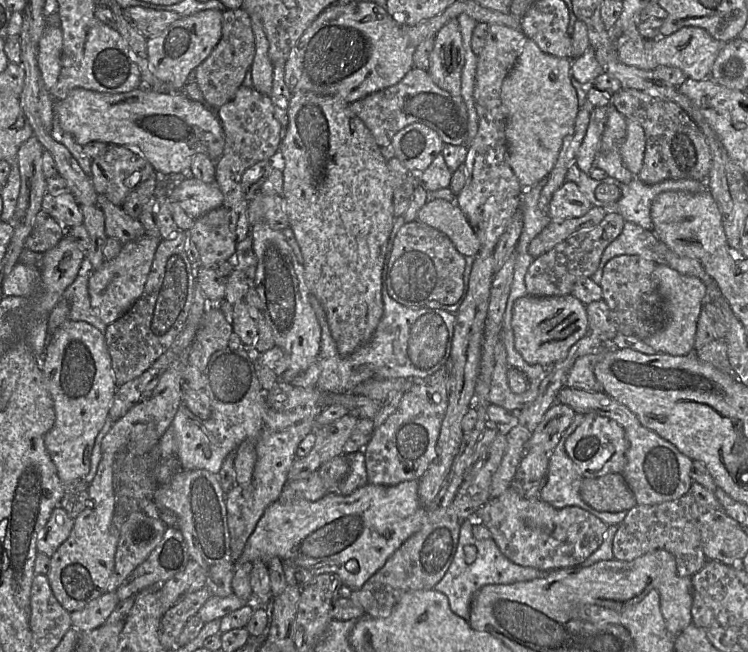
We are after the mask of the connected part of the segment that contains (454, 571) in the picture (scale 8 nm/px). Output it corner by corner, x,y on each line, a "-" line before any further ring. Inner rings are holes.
467,518
461,525
453,561
443,578
434,587
435,590
447,596
450,609
466,621
470,617
471,601
483,586
530,581
543,576
547,572
515,564
500,551
492,538
486,540
474,538
472,534
472,526
474,523
474,518
-
466,545
474,545
477,548
477,557
472,563
467,563
465,560
464,547

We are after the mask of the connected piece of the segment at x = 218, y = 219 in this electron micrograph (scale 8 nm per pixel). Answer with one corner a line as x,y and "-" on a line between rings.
225,207
211,210
195,219
187,233
199,252
197,265
216,268
220,262
235,256
238,242
230,231
230,220
230,212

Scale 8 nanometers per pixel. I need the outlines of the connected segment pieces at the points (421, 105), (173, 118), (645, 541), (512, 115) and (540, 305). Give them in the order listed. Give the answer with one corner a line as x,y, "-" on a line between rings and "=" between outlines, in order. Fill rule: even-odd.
416,67
412,68
399,83
351,103
350,109
363,121
380,148
390,145
397,132
413,123
425,124
433,129
445,144
465,145
468,137
468,114
462,96
453,96
441,89
433,82
427,71
=
141,85
130,92
114,94
74,88
63,100
54,100
53,112
60,127
79,145
99,141
124,146
147,159
160,176
188,173
193,157
199,153
217,160
225,146
225,133
219,118
198,101
190,99
183,91
164,94
=
690,492
659,504
637,504
618,525
612,543
613,556
621,561
631,561
657,549
666,550
675,557
678,575
691,577
707,562
701,544
699,520
702,513
=
526,38
513,69
503,81
501,101
505,109
508,163
523,188
531,188
548,176
564,138
574,126
579,102
570,77
572,60
543,52
=
572,295
558,297
524,296
513,305
512,330
515,349
530,365
543,367
566,358
570,348
590,331
585,304

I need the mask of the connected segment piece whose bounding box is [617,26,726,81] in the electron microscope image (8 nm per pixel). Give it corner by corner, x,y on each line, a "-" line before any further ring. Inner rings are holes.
683,27
667,37
642,40
620,40
617,46
619,60
631,67
654,71
659,66
679,68
689,79
701,81
710,78
713,64
726,43
714,39
699,27

